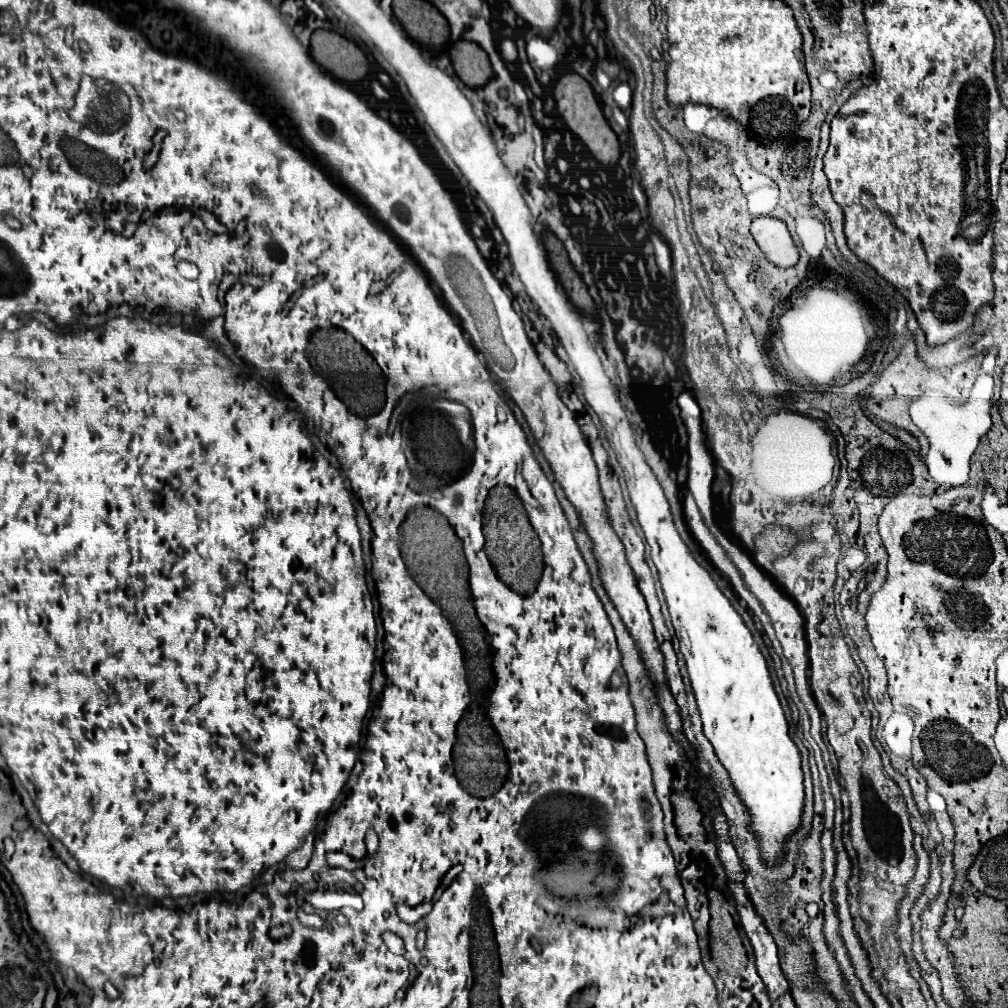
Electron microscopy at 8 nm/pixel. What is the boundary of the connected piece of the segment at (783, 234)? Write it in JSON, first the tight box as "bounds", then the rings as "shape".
{"bounds":[750,216,800,268],"shape":[[[772,216],[754,218],[750,232],[766,258],[776,266],[790,268],[798,262],[800,252],[792,240],[792,234],[788,232],[788,226],[782,220]]]}

